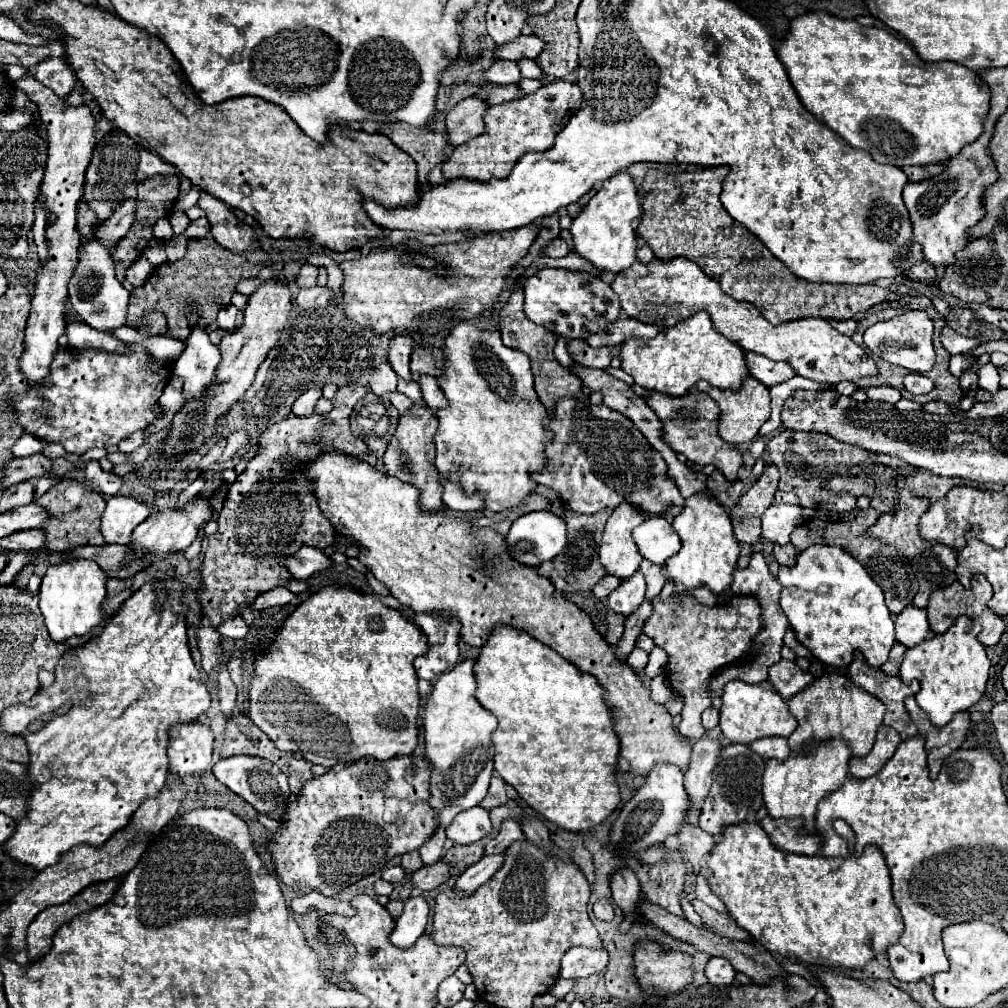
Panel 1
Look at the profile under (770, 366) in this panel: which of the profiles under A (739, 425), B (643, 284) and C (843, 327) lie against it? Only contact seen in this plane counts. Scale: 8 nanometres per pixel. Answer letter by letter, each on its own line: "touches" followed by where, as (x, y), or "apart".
A: touches (760, 381)
B: touches (774, 360)
C: apart

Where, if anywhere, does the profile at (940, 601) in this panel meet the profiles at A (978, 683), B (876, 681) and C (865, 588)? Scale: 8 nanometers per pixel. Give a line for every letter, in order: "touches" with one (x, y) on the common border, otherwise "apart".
A: touches (971, 621)
B: apart
C: apart

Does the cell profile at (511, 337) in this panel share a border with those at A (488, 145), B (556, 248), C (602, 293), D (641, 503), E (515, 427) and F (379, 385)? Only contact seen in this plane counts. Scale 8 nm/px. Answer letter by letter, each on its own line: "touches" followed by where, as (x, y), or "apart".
A: apart
B: apart
C: touches (531, 320)
D: touches (566, 397)
E: touches (530, 368)
F: apart

